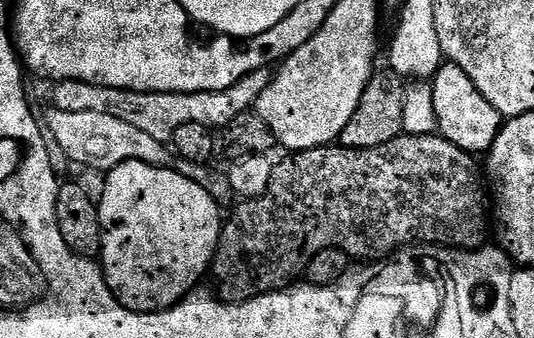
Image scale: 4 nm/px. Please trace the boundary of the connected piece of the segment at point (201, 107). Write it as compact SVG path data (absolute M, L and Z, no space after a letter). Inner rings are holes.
M255 70L253 74L237 77L229 90L218 92L198 92L197 94L159 94L158 92L134 92L122 88L102 88L98 84L82 81L57 82L50 91L51 105L64 112L102 112L105 116L115 116L126 120L134 128L154 136L154 140L171 143L174 132L180 124L202 124L213 128L226 128L234 119L249 113L255 107L258 96L266 92L272 83L273 71ZM220 126L220 127L219 127Z

